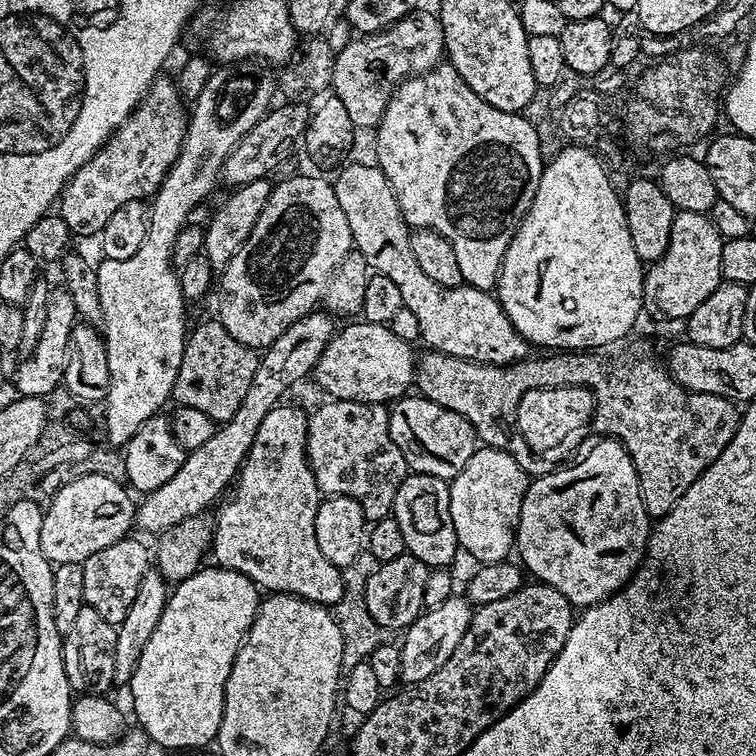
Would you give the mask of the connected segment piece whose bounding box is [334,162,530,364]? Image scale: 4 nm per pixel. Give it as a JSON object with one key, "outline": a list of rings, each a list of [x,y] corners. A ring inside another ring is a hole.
{"outline":[[[351,162],[345,163],[335,173],[334,187],[338,206],[346,214],[346,222],[350,222],[350,234],[355,251],[361,252],[366,258],[369,268],[377,276],[385,276],[392,279],[402,294],[402,302],[405,308],[409,308],[418,318],[418,330],[420,340],[423,341],[433,352],[445,352],[454,358],[473,360],[479,364],[513,364],[519,360],[527,360],[530,356],[530,345],[528,341],[518,334],[518,330],[510,322],[506,310],[499,302],[499,299],[491,291],[483,288],[471,288],[468,284],[459,284],[457,288],[447,288],[434,278],[427,277],[418,266],[414,258],[414,250],[410,250],[410,229],[400,207],[396,201],[394,190],[390,182],[382,174],[378,166],[360,166]]]}

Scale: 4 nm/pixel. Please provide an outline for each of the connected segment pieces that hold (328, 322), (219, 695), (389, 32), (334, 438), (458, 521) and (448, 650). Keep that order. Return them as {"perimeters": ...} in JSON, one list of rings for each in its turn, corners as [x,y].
{"perimeters":[[[[313,310],[294,322],[294,326],[290,326],[290,330],[282,334],[282,338],[263,349],[258,370],[254,370],[254,382],[250,382],[250,390],[246,390],[246,398],[242,398],[242,406],[238,406],[234,418],[223,421],[203,446],[191,449],[185,455],[184,465],[178,470],[178,474],[174,474],[174,478],[170,478],[166,486],[158,486],[158,490],[147,493],[139,501],[135,519],[137,529],[153,534],[170,530],[186,518],[207,513],[208,507],[229,491],[248,456],[258,426],[262,426],[262,418],[266,418],[266,414],[270,414],[270,410],[274,410],[287,397],[284,395],[307,372],[309,375],[315,369],[322,350],[326,350],[326,346],[332,341],[332,323],[333,317],[327,311]]],[[[201,567],[200,571],[179,581],[171,589],[166,610],[162,610],[158,627],[154,634],[150,634],[150,642],[146,642],[146,650],[132,672],[132,708],[136,711],[137,722],[141,724],[137,725],[153,745],[204,748],[215,741],[222,722],[226,682],[230,678],[234,658],[254,622],[256,611],[260,609],[262,596],[250,578],[229,568],[211,567]]],[[[417,10],[408,16],[403,16],[397,24],[391,24],[390,27],[384,28],[380,32],[357,35],[344,49],[335,53],[330,88],[333,95],[345,104],[345,109],[355,127],[374,128],[378,125],[389,98],[403,80],[407,80],[410,76],[421,76],[423,72],[429,72],[431,68],[435,68],[445,59],[444,31],[440,17],[435,11],[424,11]]],[[[329,399],[308,418],[308,465],[314,474],[314,482],[324,496],[349,496],[364,508],[364,519],[368,522],[381,520],[389,515],[392,503],[398,494],[398,486],[410,475],[410,469],[402,450],[394,446],[390,438],[389,409],[383,404],[367,404],[353,400]]],[[[477,447],[466,466],[450,481],[450,518],[454,522],[456,543],[480,564],[509,559],[516,542],[516,527],[522,514],[522,498],[530,477],[500,448]]],[[[463,595],[448,596],[441,604],[436,604],[421,612],[420,617],[403,633],[404,640],[400,644],[400,678],[405,685],[411,686],[430,678],[450,654],[454,654],[454,646],[462,642],[462,634],[466,634],[468,624],[472,621],[473,605]]]]}

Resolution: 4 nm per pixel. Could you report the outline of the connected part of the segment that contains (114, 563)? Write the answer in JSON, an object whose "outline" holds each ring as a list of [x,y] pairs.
{"outline":[[[132,539],[116,541],[113,545],[92,554],[83,563],[85,605],[98,610],[98,614],[102,614],[106,622],[117,626],[126,618],[126,610],[130,610],[130,604],[137,597],[138,588],[142,586],[142,578],[150,571],[150,548],[142,541]]]}

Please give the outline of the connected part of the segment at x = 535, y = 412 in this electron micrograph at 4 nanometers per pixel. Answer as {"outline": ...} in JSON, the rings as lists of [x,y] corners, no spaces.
{"outline":[[[539,388],[526,390],[522,402],[518,402],[516,431],[526,438],[526,445],[542,459],[564,462],[568,455],[588,436],[588,427],[593,427],[598,405],[588,388]]]}

